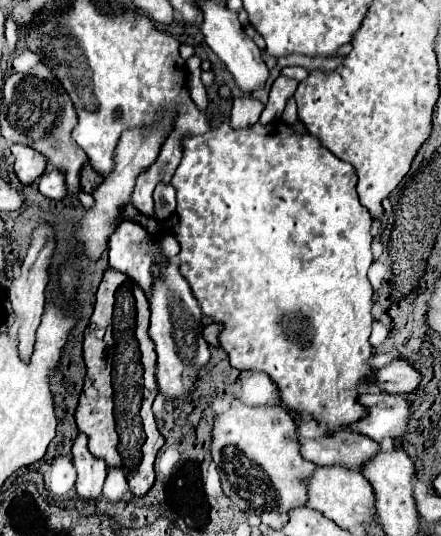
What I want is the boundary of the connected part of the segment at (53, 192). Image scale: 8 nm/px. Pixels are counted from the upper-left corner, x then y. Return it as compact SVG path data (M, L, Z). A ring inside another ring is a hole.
M49 166L39 180L39 190L43 196L51 200L63 200L69 194L67 184L65 184L65 172L55 166Z

